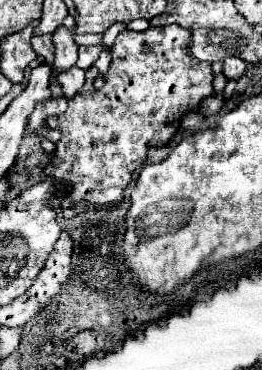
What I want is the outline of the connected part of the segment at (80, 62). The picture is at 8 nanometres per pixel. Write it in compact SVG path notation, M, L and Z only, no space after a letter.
M95 45L95 47L79 47L79 59L77 59L77 67L81 69L89 69L103 51L109 51L103 45Z

